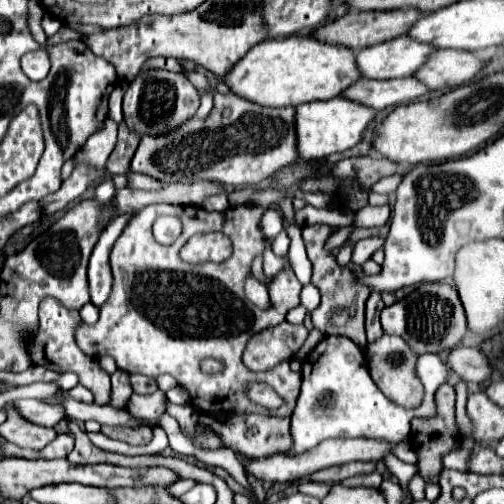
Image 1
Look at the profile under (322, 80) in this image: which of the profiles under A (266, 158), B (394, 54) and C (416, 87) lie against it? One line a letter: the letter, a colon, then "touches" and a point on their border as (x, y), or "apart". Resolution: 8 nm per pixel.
A: touches (259, 103)
B: touches (356, 66)
C: touches (350, 85)

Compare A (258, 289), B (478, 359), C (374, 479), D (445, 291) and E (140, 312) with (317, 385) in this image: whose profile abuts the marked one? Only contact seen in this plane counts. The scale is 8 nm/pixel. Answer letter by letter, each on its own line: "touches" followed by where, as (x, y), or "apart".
A: apart
B: touches (448, 366)
C: apart
D: touches (431, 353)
E: touches (298, 394)

